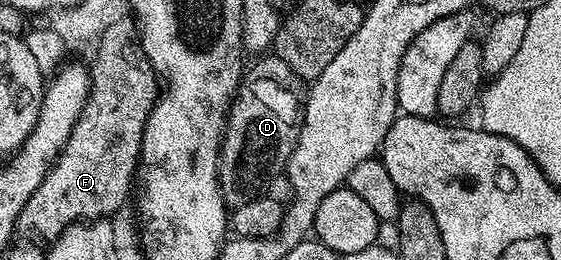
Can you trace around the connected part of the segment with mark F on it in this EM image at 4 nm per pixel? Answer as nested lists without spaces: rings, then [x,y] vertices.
[[[130,17],[120,20],[104,31],[93,53],[95,59],[90,69],[90,97],[86,101],[82,118],[76,123],[65,149],[44,179],[44,183],[40,183],[32,199],[28,199],[18,220],[19,234],[42,236],[46,243],[57,241],[71,225],[77,225],[83,219],[109,218],[109,213],[116,212],[129,197],[131,200],[132,182],[140,169],[142,132],[154,102],[160,96],[160,78],[150,66],[150,60],[138,39],[138,26]]]

